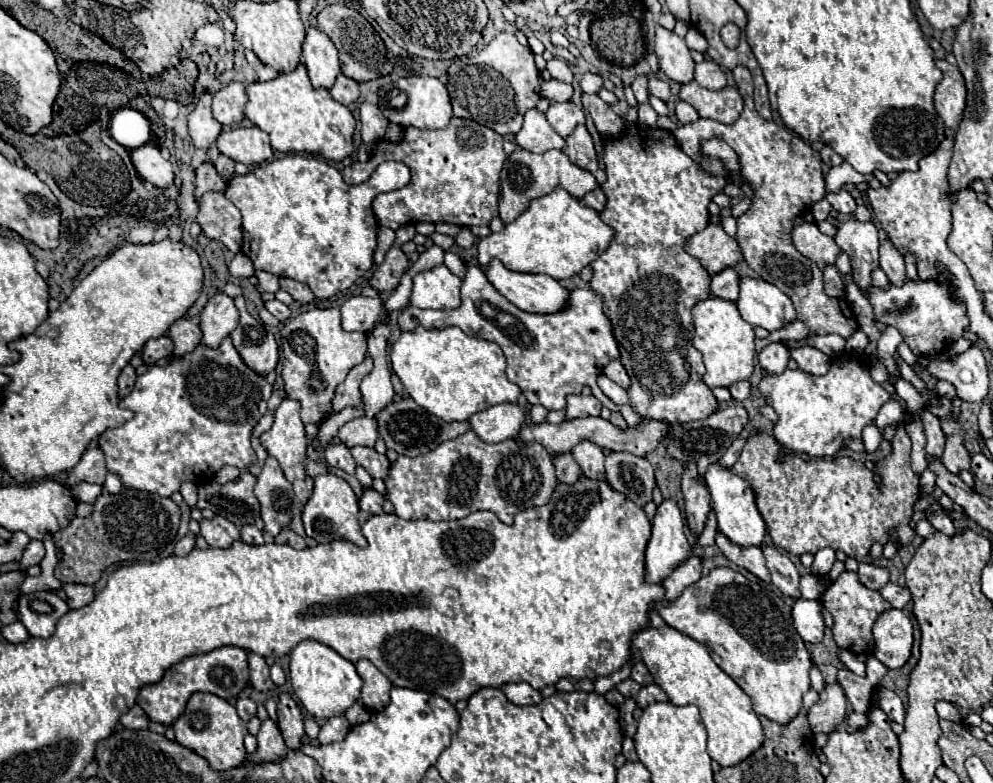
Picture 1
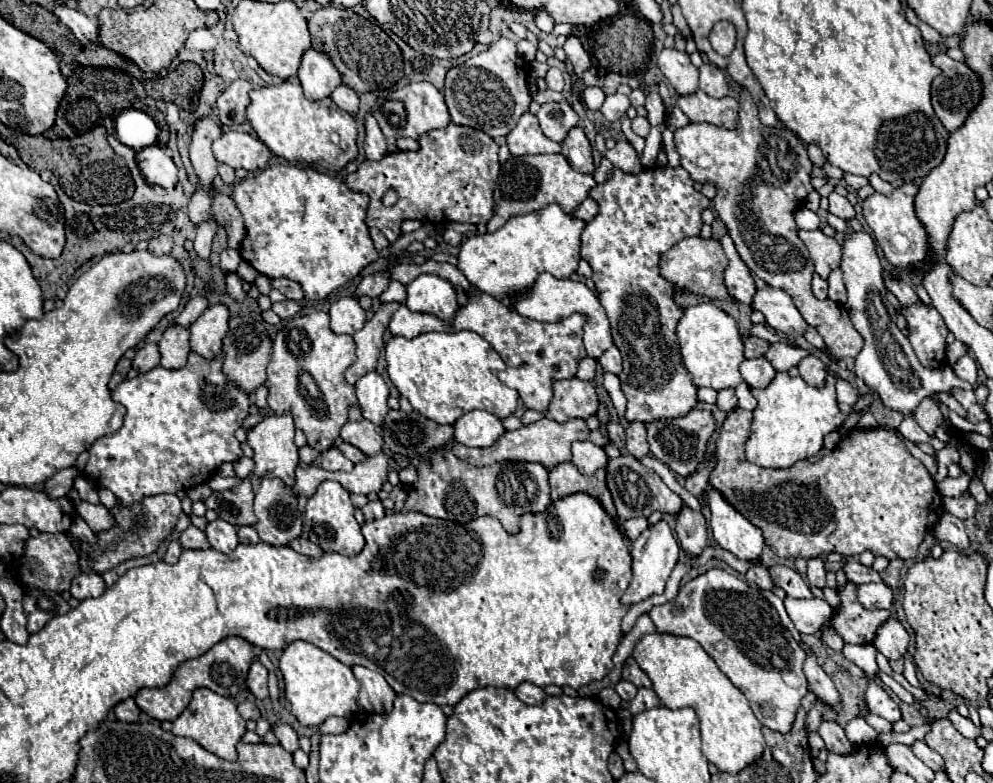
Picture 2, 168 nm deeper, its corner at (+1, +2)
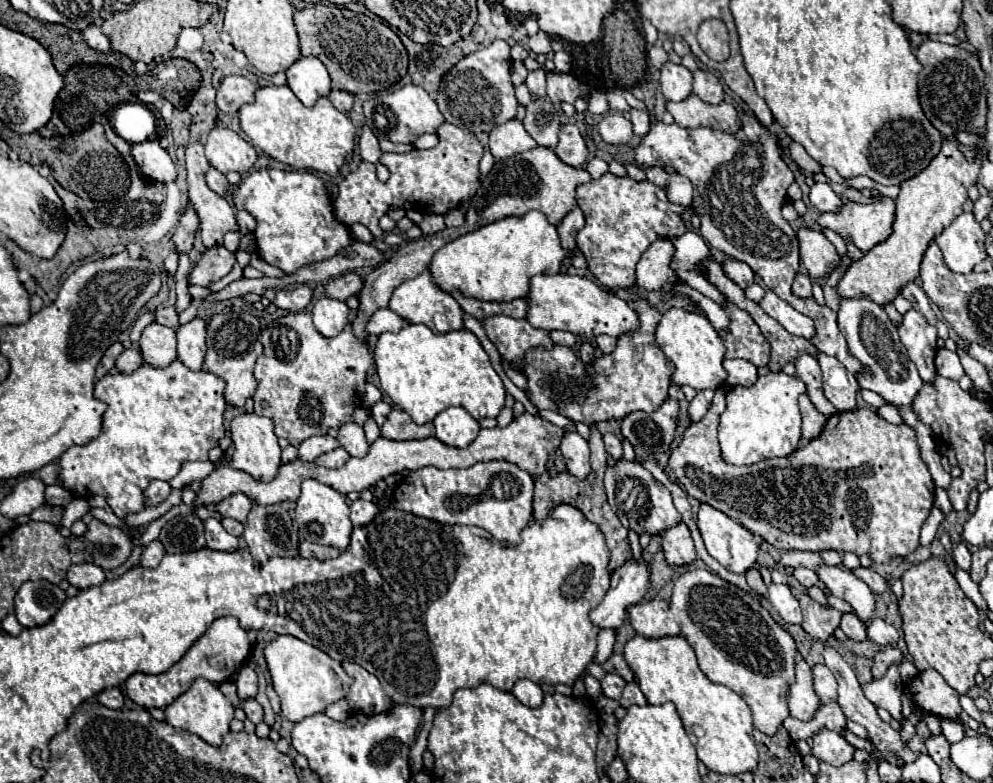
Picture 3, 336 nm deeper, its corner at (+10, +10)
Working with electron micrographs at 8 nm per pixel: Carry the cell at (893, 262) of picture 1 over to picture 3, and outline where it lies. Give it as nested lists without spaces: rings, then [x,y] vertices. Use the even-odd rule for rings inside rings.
[[[914,281],[906,283],[906,285],[900,289],[900,295],[902,295],[904,299],[908,299],[908,301],[914,305],[916,311],[920,311],[922,315],[926,315],[926,319],[928,319],[932,325],[936,323],[936,315],[934,315],[934,311],[930,309],[930,301],[928,301],[926,293],[924,293]]]

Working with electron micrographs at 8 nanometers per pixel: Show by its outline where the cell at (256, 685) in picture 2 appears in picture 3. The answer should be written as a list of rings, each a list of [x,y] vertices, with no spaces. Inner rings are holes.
[[[248,663],[238,671],[236,687],[238,687],[240,699],[256,697],[256,693],[258,693],[258,677],[256,677],[256,671]]]

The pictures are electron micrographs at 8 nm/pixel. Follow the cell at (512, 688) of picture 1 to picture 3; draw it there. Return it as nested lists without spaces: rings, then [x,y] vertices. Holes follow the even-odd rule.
[[[520,679],[516,685],[514,685],[514,689],[512,689],[512,693],[524,703],[524,705],[528,705],[528,707],[540,707],[542,705],[542,689],[540,689],[540,685],[536,685],[534,681],[530,681],[530,679]]]

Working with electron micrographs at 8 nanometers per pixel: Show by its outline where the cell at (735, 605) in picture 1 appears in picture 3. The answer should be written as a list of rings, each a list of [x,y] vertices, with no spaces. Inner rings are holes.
[[[688,569],[676,583],[670,601],[652,599],[628,609],[632,627],[644,637],[682,635],[696,651],[704,675],[736,691],[754,715],[754,727],[774,735],[788,717],[788,687],[794,681],[796,643],[756,599],[724,581],[710,569]]]

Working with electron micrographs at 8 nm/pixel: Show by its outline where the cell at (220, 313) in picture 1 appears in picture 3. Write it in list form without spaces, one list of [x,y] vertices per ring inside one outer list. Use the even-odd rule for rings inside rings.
[[[196,317],[186,325],[180,325],[178,331],[178,359],[192,371],[200,371],[206,355],[206,321]]]

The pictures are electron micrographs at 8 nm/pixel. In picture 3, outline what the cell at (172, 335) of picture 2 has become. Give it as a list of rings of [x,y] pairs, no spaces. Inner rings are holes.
[[[150,323],[140,337],[140,351],[152,367],[168,367],[176,359],[176,331],[160,323]]]

